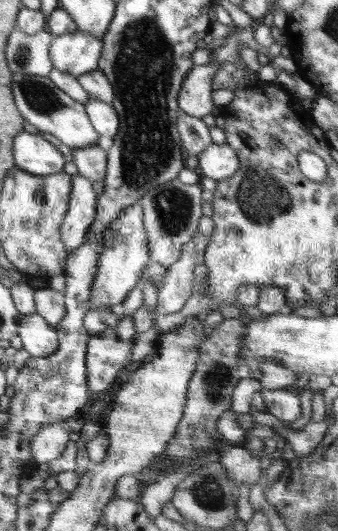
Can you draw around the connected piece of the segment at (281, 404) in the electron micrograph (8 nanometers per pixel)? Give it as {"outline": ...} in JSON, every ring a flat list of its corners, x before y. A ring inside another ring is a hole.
{"outline":[[261,388,259,393,262,395,267,411,283,421,285,425,301,417,300,392,292,392,287,388,274,390]]}

